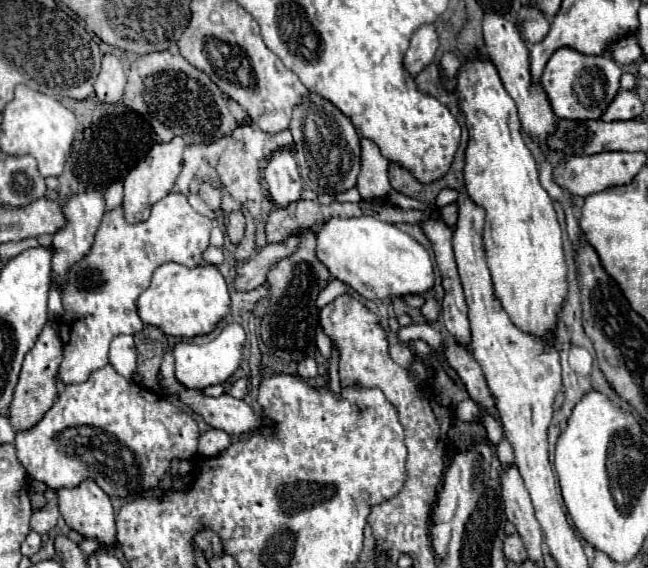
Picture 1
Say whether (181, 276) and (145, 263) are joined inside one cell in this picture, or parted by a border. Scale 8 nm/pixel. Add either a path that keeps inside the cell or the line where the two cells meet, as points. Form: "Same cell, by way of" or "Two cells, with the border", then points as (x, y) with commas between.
Two cells, with the border (142, 320), (138, 315), (136, 303), (138, 297), (150, 286), (153, 272), (160, 265), (174, 262), (188, 267), (188, 269), (193, 269), (204, 263)

